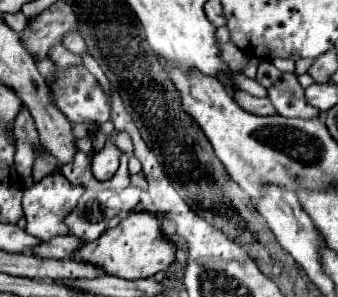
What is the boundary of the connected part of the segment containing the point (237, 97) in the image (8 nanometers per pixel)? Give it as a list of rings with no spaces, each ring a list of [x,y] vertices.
[[[234,91],[234,93],[232,93],[232,99],[234,99],[242,109],[246,109],[246,111],[250,111],[250,113],[256,113],[256,115],[270,115],[270,113],[276,113],[276,109],[272,107],[272,103],[270,103],[268,97],[258,99],[258,97],[250,95],[250,93]]]

